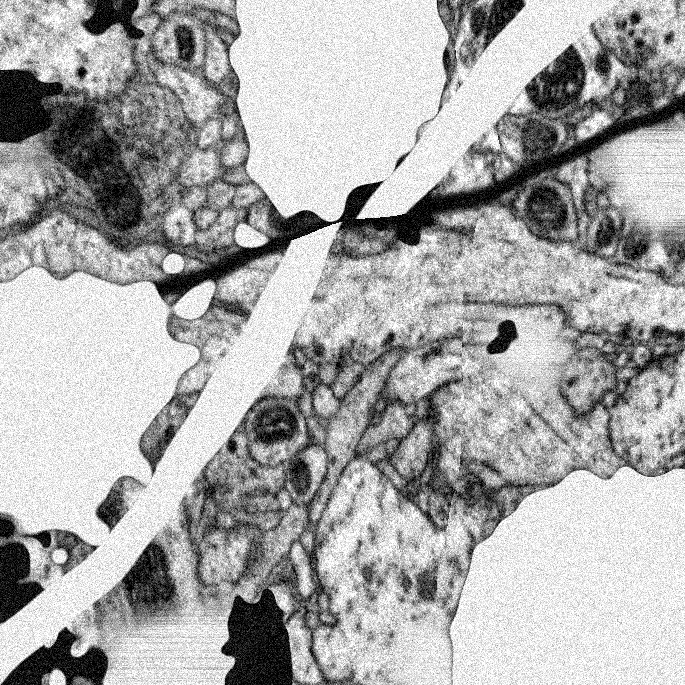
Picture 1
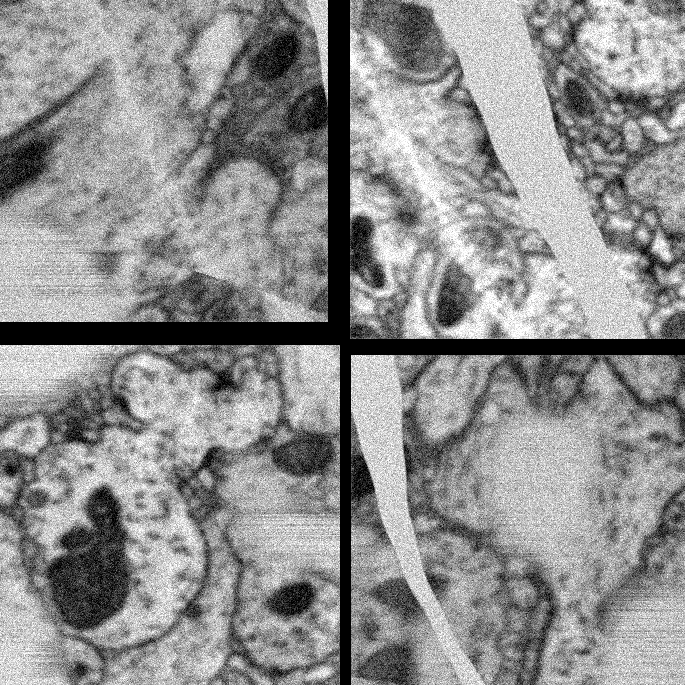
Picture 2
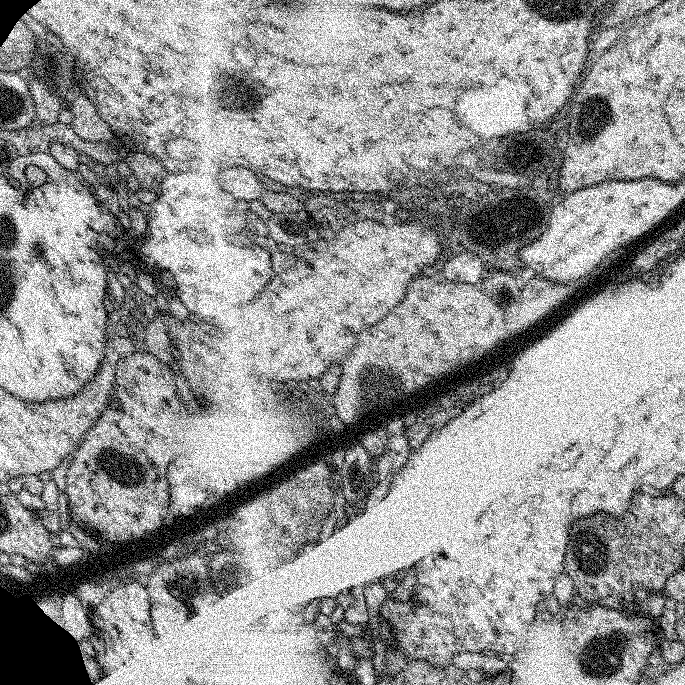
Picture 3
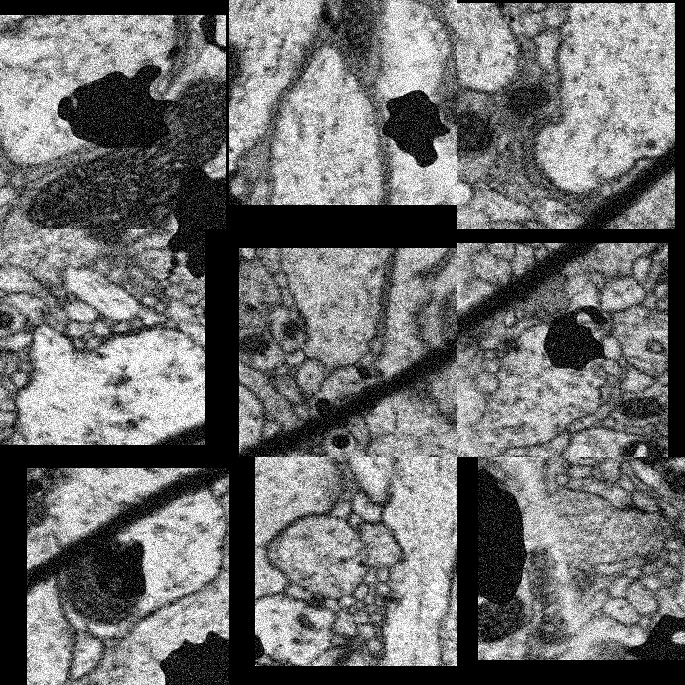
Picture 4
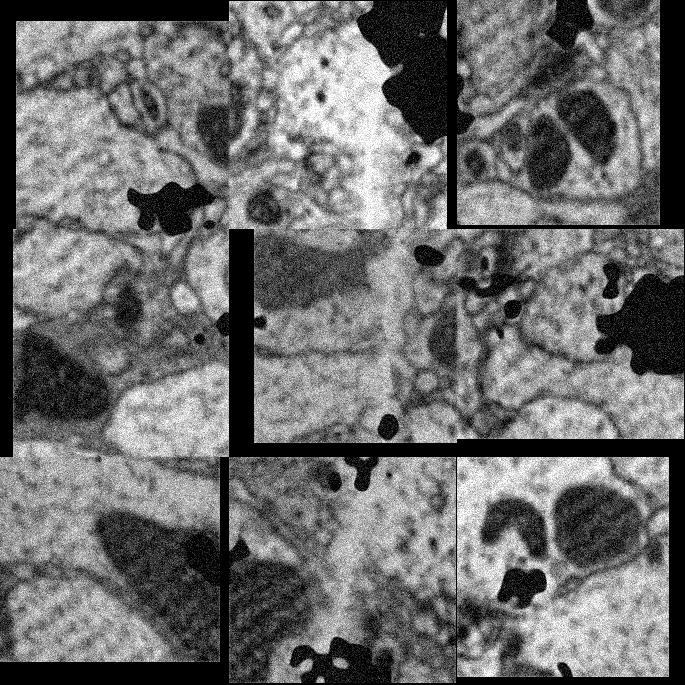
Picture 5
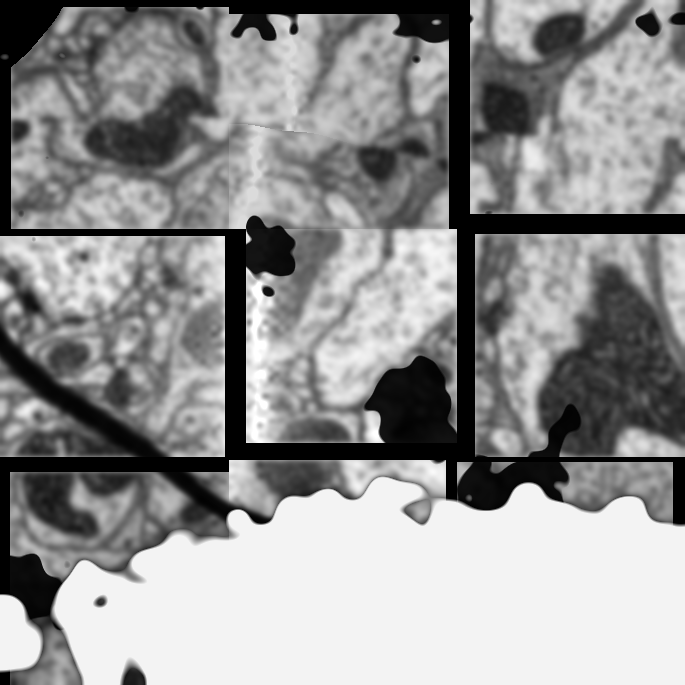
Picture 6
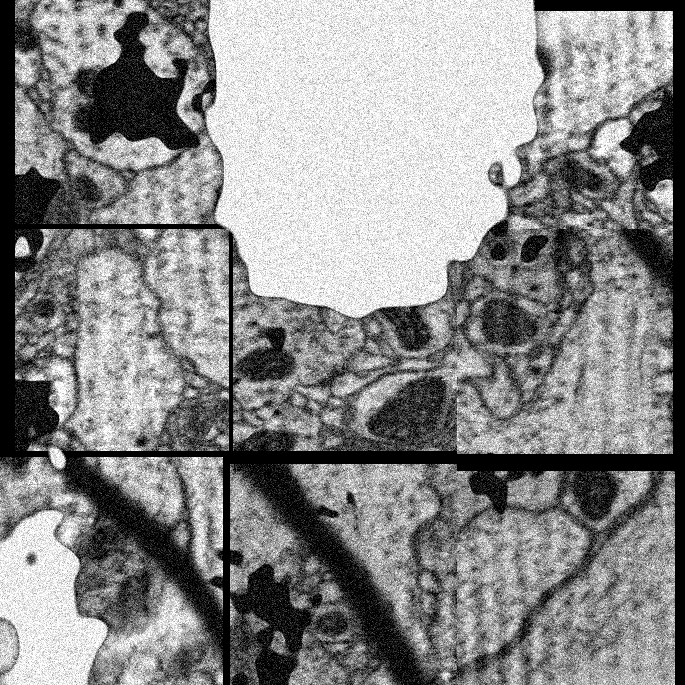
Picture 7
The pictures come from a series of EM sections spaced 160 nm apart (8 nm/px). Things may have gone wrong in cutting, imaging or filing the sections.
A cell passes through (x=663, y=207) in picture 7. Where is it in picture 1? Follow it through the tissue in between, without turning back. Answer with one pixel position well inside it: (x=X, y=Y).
(x=419, y=615)

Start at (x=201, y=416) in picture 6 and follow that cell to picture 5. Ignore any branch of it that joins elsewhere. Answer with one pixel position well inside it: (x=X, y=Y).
(x=450, y=260)

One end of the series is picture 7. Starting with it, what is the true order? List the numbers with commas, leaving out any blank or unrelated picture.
7, 3, 2, 6, 5, 4, 1

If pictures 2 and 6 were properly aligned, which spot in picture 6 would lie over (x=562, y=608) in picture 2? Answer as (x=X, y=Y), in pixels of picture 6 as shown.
(x=190, y=167)

